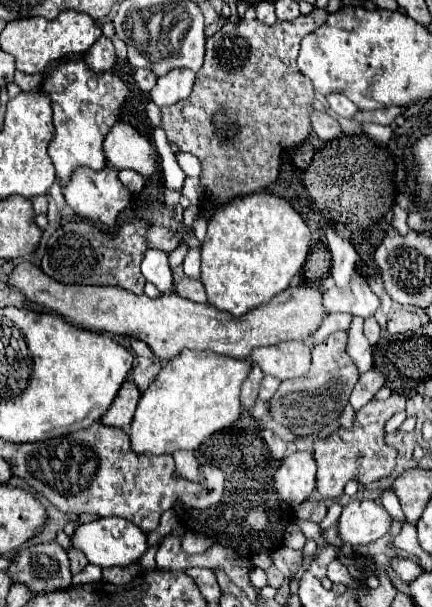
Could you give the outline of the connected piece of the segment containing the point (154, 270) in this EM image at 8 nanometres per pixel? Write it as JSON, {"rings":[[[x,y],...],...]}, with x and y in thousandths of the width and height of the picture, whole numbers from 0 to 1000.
{"rings":[[[343,410],[324,437],[338,463],[354,466],[373,483],[396,483],[400,456],[391,438],[389,420],[363,410]]]}

